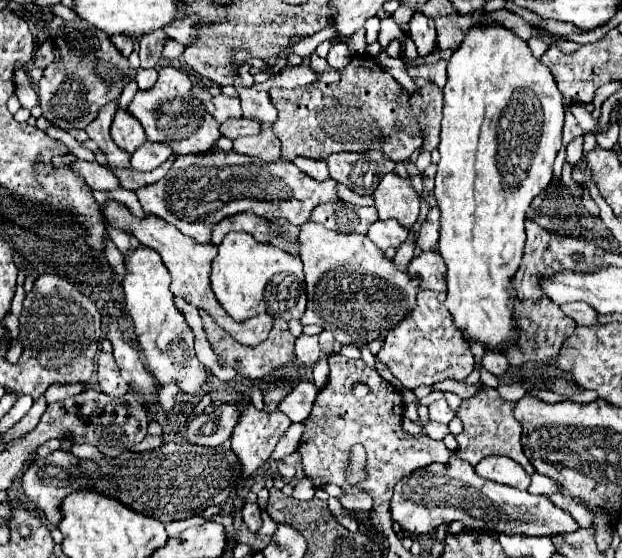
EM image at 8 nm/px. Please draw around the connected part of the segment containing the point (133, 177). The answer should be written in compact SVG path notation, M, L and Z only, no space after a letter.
M170 157L168 161L164 161L160 167L156 167L154 171L148 171L148 173L138 173L138 171L134 171L134 169L112 169L112 173L116 175L116 179L118 179L118 183L124 187L124 189L128 189L128 191L136 191L136 187L140 189L140 187L144 187L144 185L150 185L150 183L158 183L166 173L168 173L168 169L172 167L172 163L174 163L174 157Z

